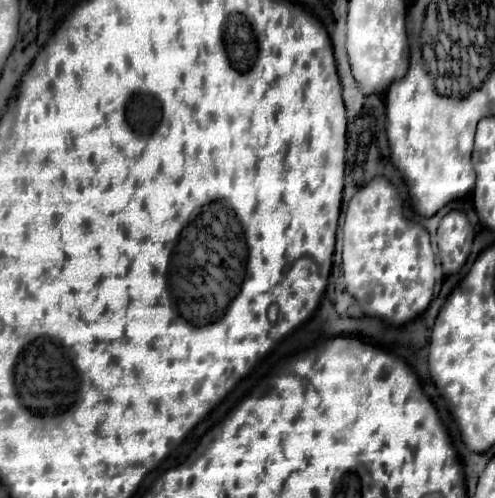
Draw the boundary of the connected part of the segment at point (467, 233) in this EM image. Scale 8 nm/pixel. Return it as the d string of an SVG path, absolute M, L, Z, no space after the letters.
M451 210L443 216L437 228L437 244L441 252L443 272L455 274L467 260L473 244L473 226L463 210Z

